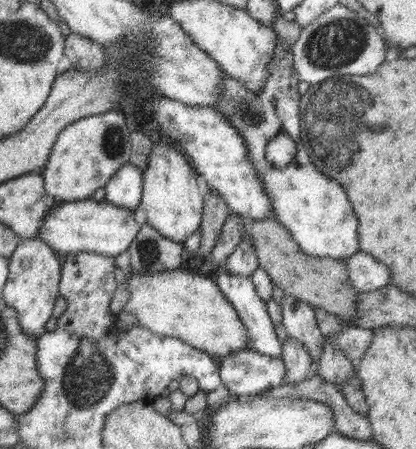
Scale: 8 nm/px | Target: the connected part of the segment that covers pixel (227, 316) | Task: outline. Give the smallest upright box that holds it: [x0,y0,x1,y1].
[122,267,250,359]

